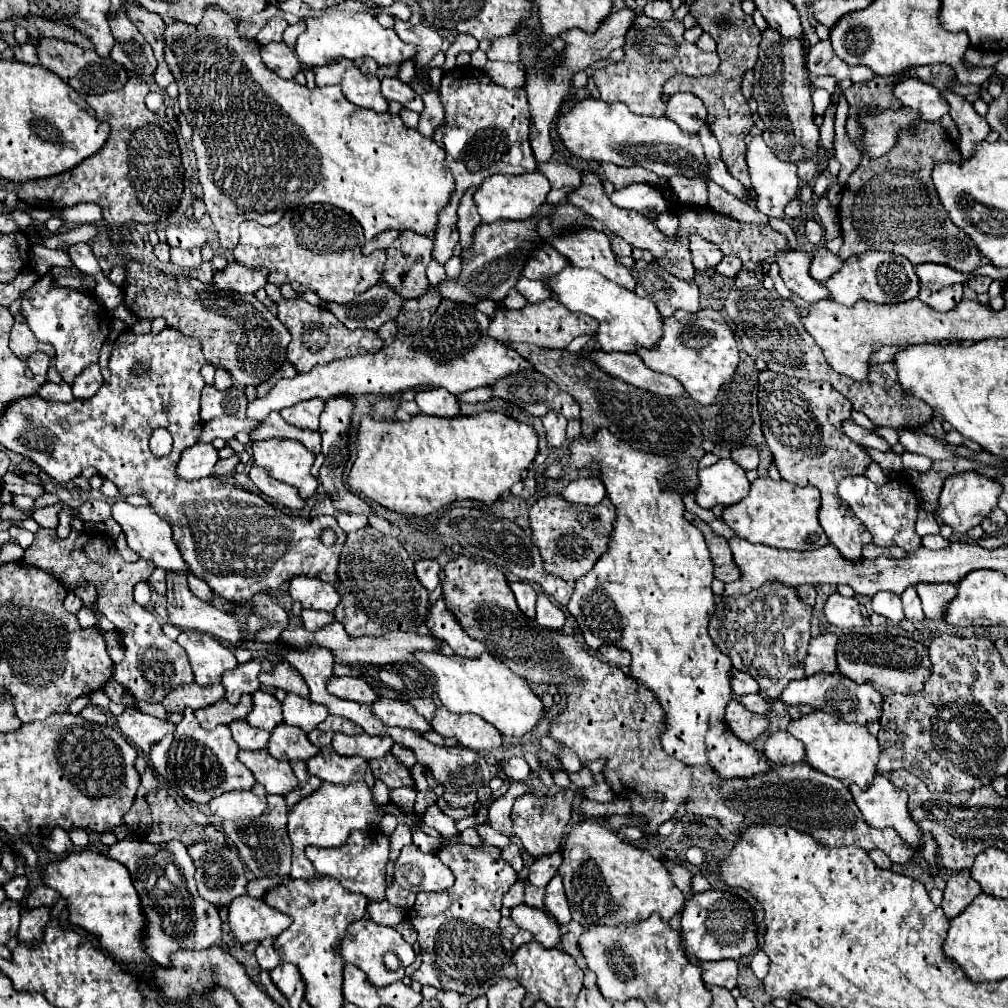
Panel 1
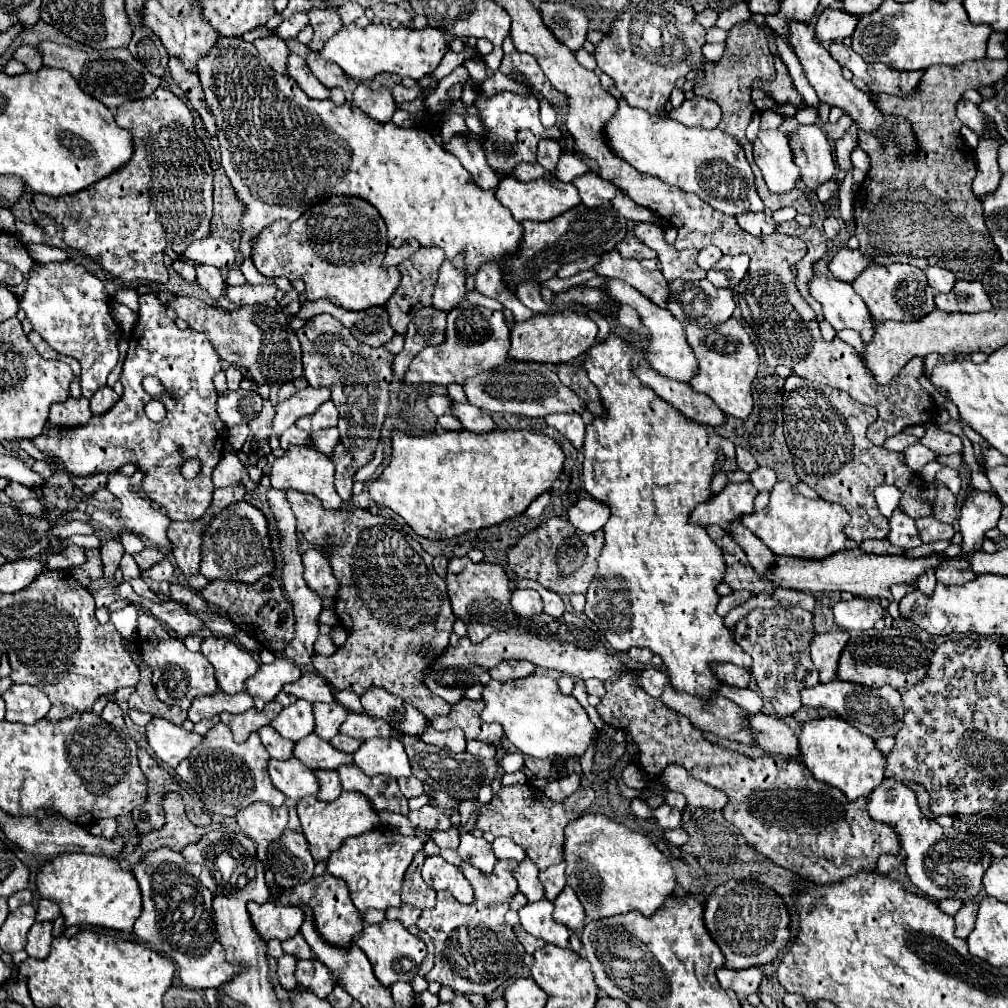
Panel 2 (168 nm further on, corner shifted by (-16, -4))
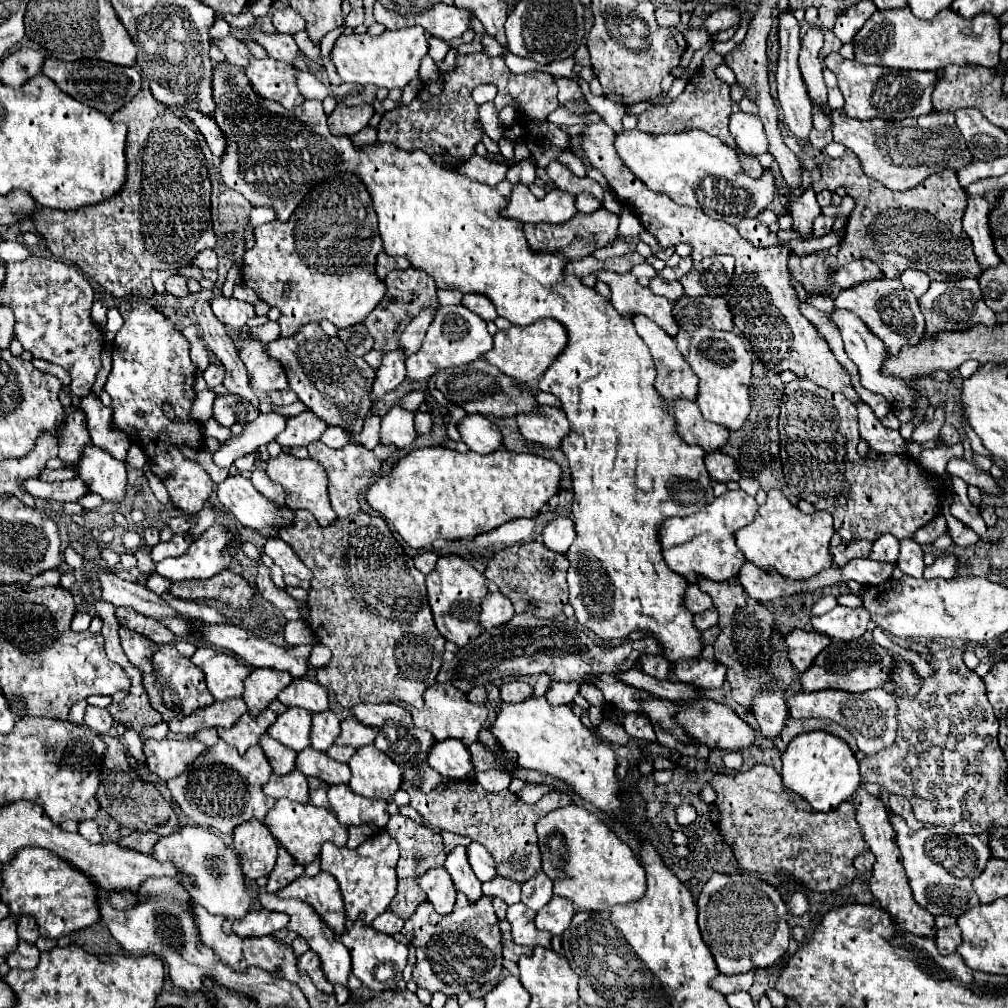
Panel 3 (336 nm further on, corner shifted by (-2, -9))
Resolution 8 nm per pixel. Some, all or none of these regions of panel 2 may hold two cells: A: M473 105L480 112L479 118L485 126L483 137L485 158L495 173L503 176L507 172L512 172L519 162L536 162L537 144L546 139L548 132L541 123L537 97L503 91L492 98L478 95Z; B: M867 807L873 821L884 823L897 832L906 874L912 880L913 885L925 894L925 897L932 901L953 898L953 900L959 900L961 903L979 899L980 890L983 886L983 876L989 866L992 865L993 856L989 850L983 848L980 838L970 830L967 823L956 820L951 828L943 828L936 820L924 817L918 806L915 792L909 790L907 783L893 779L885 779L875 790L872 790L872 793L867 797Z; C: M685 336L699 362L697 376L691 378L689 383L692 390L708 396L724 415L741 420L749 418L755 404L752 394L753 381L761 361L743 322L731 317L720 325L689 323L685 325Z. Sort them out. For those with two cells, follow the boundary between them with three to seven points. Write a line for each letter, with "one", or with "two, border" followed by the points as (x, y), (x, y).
A: one
B: one
C: one

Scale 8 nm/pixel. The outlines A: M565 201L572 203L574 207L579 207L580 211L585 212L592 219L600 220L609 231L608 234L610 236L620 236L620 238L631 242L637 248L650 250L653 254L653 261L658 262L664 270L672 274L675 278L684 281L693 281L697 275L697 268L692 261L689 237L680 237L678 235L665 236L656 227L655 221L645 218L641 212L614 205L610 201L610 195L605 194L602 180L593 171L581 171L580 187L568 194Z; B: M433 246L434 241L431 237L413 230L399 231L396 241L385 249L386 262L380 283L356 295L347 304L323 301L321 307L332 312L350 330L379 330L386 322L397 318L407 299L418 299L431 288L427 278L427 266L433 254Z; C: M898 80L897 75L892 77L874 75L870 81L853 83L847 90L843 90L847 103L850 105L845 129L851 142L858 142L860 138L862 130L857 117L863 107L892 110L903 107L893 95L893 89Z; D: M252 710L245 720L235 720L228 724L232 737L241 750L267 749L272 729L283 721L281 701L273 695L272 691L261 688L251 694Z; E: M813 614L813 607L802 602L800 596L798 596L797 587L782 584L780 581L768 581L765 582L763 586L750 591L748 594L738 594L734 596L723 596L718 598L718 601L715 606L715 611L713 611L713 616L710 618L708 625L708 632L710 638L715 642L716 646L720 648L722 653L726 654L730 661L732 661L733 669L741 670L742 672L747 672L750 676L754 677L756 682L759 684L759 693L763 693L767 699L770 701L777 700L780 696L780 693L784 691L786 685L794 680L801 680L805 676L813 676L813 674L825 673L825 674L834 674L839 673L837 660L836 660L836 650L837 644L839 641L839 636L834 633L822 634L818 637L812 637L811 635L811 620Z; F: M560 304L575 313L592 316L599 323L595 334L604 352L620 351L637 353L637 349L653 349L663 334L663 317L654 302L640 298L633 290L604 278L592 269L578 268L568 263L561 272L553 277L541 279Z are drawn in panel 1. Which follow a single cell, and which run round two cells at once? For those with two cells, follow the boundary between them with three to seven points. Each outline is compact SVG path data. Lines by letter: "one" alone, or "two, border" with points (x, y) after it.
A: one
B: two, border (381, 281), (387, 283), (406, 299)
C: one
D: two, border (245, 721), (257, 728), (266, 729), (270, 733)
E: two, border (812, 637), (808, 642), (807, 653), (803, 662), (805, 675)
F: one

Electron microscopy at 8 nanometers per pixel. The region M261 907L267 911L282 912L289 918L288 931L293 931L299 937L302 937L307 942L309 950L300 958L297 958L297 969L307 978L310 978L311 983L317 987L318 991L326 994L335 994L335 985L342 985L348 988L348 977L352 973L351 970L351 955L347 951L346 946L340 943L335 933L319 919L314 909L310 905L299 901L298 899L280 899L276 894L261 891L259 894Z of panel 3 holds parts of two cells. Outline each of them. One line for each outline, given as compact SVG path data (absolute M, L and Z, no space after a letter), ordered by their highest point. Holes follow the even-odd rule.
M261 891L259 900L261 907L267 911L282 912L289 918L288 931L293 931L299 937L304 938L309 950L318 955L323 978L327 982L333 986L337 983L342 985L342 987L348 988L348 977L352 973L351 955L347 951L346 946L339 942L335 933L326 926L326 923L323 923L322 919L319 919L319 915L316 914L314 909L310 908L310 905L298 899L280 899L276 894L265 891Z
M308 950L300 958L297 958L297 969L307 978L310 978L311 983L314 983L318 991L326 994L335 994L335 987L323 978L318 955L313 953L313 951Z

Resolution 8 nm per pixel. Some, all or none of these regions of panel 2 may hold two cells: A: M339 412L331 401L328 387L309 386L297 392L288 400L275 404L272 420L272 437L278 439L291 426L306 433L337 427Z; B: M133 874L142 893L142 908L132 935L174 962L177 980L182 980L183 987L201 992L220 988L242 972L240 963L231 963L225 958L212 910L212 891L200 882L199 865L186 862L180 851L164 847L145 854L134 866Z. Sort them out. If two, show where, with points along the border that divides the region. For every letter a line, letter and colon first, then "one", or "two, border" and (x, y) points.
A: two, border (330, 400), (324, 401), (311, 414), (300, 417), (295, 424)
B: one

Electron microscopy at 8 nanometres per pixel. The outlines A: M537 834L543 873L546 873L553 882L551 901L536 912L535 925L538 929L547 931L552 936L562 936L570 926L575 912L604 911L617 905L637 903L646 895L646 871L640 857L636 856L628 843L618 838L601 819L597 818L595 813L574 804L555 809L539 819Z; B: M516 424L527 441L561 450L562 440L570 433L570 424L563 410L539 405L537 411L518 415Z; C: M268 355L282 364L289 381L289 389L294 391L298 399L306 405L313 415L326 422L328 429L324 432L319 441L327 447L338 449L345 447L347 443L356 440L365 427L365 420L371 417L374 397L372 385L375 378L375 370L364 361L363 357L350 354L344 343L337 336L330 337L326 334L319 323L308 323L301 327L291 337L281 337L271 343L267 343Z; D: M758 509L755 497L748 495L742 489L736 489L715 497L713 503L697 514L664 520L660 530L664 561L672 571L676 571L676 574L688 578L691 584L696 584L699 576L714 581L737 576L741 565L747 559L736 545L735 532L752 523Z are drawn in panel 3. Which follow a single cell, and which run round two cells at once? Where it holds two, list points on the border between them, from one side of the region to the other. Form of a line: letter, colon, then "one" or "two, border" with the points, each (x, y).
A: two, border (553, 895), (556, 894), (567, 898), (575, 911)
B: one
C: two, border (328, 426), (339, 426), (354, 439)
D: one

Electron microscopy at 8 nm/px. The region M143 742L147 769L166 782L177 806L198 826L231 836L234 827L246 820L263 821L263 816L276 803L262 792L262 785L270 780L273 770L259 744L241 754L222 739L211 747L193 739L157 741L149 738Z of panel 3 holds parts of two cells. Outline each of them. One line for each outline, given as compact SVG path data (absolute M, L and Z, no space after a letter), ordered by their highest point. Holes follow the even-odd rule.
M149 738L143 742L147 769L164 782L178 777L189 763L194 762L207 749L206 745L193 739L175 741L166 738L157 741Z
M219 739L189 763L178 777L170 778L166 786L177 806L192 822L219 835L231 836L234 827L250 819L263 821L263 816L274 807L276 800L262 792L262 785L270 780L272 773L272 766L259 744L241 754L235 747Z

